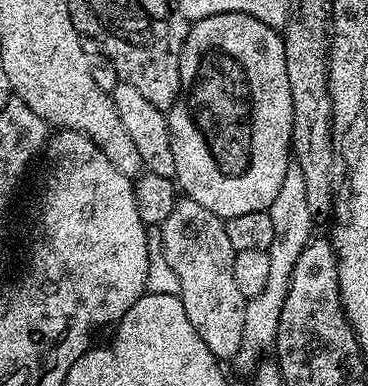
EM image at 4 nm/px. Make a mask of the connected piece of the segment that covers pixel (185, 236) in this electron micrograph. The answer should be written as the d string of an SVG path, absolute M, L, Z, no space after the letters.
M187 198L177 199L174 210L170 210L170 218L166 218L164 224L159 225L162 236L162 250L165 252L166 261L178 274L181 292L179 295L182 306L186 306L186 316L190 318L190 324L194 330L198 330L198 338L210 346L217 360L227 362L235 357L242 346L242 330L246 326L246 306L248 300L238 290L234 279L234 258L236 251L230 246L230 238L226 238L224 221L219 216L210 214L206 206L198 206L198 202Z

